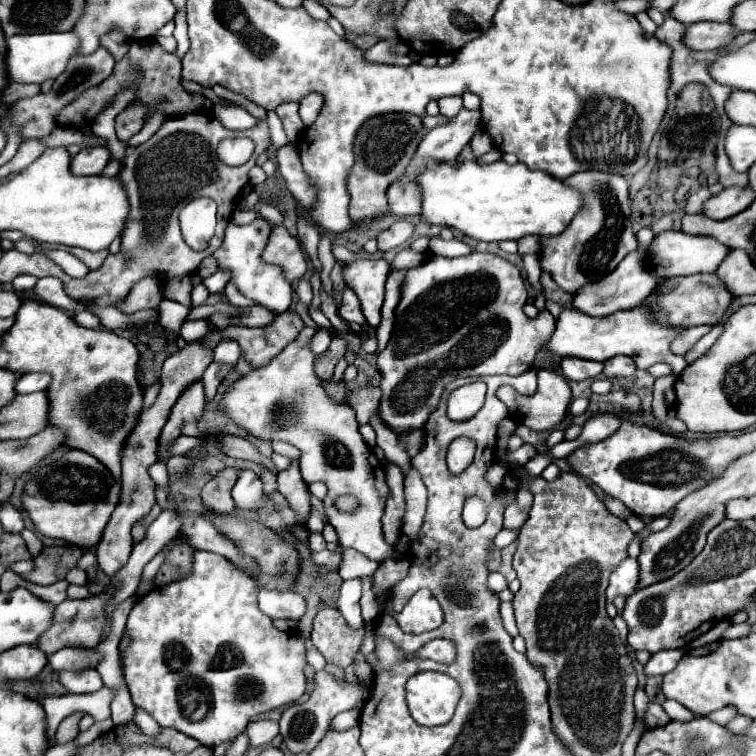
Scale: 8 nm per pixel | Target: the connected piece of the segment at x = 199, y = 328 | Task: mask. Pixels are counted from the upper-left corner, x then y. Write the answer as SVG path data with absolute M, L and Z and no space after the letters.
M198 319L198 321L186 321L180 331L178 331L178 337L184 337L186 341L192 341L192 339L198 339L198 337L204 337L204 333L208 333L208 325Z

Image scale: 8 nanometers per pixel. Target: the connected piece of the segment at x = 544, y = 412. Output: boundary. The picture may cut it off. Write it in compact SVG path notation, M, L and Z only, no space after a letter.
M540 369L538 371L538 391L534 395L520 395L514 387L502 385L498 389L498 399L510 409L510 417L516 421L522 421L522 425L532 427L534 431L552 431L568 413L568 405L572 401L572 391L568 381L558 375L556 371L550 369Z

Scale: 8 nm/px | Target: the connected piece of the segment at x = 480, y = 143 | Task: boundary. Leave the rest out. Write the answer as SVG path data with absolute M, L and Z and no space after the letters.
M476 131L476 135L470 141L470 147L472 147L474 157L478 159L478 157L482 157L484 153L488 153L492 149L492 139L486 131Z

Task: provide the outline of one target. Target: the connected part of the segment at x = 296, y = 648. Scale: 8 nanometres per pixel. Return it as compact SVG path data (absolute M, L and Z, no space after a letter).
M196 551L194 553L194 567L192 567L192 573L190 575L186 575L186 577L182 577L182 579L170 583L170 585L158 587L158 589L150 591L148 595L141 597L138 603L134 605L134 609L130 611L130 615L128 615L126 633L130 637L130 643L128 643L126 651L122 653L122 663L124 663L124 669L126 669L128 689L130 689L130 695L132 695L134 705L140 707L140 709L144 709L162 727L178 729L184 735L190 735L190 737L198 739L206 747L216 747L216 745L222 745L222 743L226 743L230 739L236 739L256 715L266 713L266 711L276 709L276 707L282 707L282 705L288 705L288 703L294 703L298 697L302 697L304 695L304 687L306 687L304 667L308 665L306 663L306 645L304 645L306 641L304 641L304 637L300 633L276 629L274 623L272 623L272 619L266 617L258 609L258 597L256 595L258 595L258 591L256 591L254 579L250 575L246 575L244 571L238 571L226 557L222 557L218 553L208 553L208 551L206 551L206 557L202 557L202 551Z

